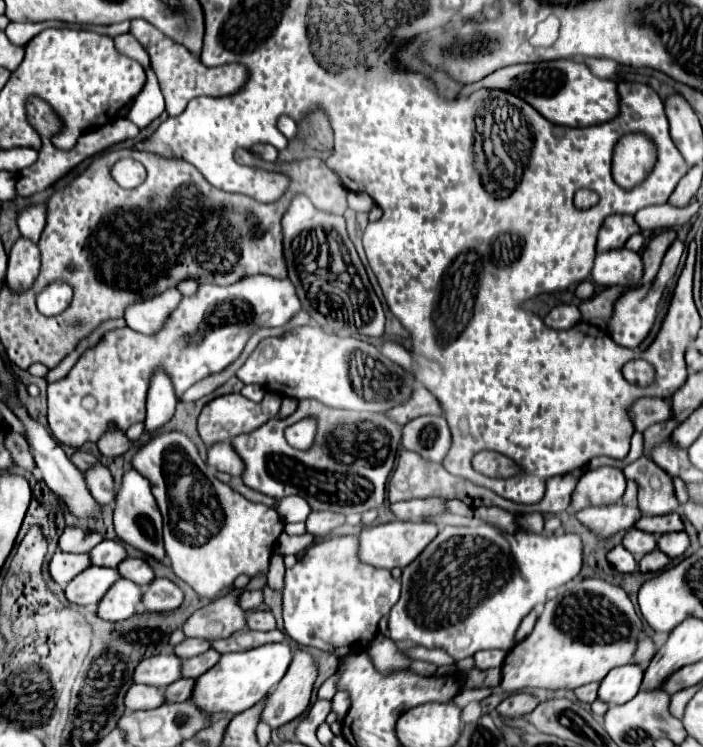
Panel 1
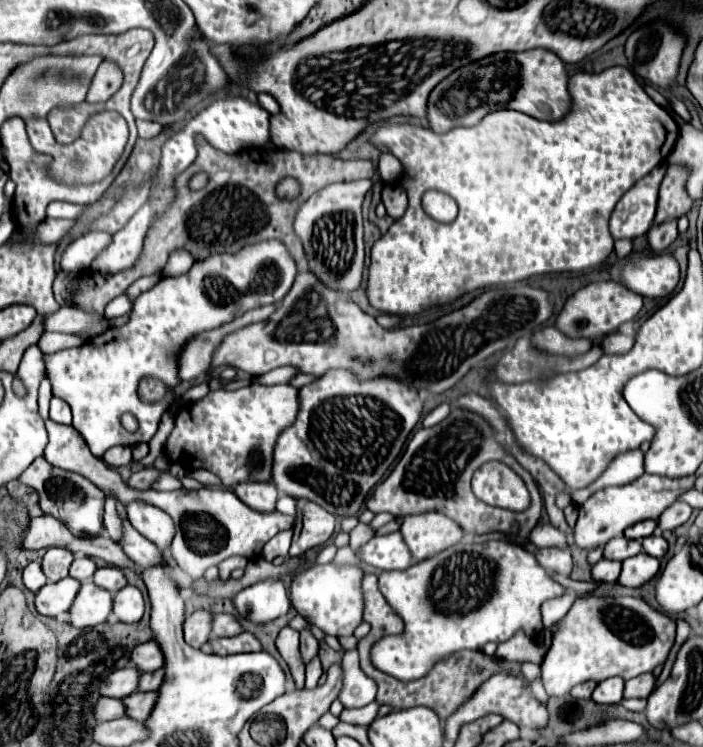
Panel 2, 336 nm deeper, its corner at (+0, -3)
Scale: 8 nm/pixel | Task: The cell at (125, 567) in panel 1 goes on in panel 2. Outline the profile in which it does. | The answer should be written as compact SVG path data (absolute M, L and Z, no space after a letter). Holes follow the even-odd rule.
M115 566L99 568L99 570L95 572L93 580L95 580L95 584L97 584L99 588L109 590L111 594L115 594L115 592L119 592L123 586L127 586L127 580L125 580L123 572L121 572L119 568L115 568Z

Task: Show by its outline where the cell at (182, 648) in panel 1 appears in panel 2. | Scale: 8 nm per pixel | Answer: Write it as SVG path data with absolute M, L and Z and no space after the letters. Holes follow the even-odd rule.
M149 640L131 650L131 664L139 668L139 672L153 672L163 668L163 654L159 646L153 640Z

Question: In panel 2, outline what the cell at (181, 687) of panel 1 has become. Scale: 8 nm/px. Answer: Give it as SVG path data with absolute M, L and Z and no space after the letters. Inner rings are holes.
M135 692L123 698L123 704L127 704L127 716L145 722L155 706L155 700L157 700L157 692Z

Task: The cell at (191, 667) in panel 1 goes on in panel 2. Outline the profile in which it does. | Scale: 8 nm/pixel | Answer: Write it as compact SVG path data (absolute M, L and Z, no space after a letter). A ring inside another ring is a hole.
M155 670L155 672L147 672L147 674L141 674L139 676L139 688L137 690L143 690L143 692L155 692L163 682L163 670Z

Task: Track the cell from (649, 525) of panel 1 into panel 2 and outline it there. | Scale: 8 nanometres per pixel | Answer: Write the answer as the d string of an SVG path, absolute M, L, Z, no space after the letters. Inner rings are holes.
M643 520L643 522L639 522L639 524L633 524L633 526L629 526L627 530L625 530L625 536L627 538L647 538L647 536L651 536L653 532L655 532L655 528L657 528L657 522L655 520Z

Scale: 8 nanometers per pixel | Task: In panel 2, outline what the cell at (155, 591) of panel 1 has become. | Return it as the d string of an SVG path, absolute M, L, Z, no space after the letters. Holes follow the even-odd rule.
M125 586L113 596L113 612L119 622L139 622L143 616L143 594L135 586Z

